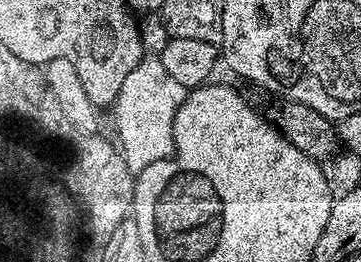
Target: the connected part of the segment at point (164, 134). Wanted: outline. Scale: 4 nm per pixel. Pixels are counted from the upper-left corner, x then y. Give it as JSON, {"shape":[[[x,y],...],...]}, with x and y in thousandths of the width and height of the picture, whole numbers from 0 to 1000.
{"shape":[[[399,214],[380,260],[346,290],[346,321],[335,321],[313,431],[319,496],[330,508],[324,542],[366,668],[380,672],[413,626],[482,592],[479,458],[490,443],[490,412],[501,412],[521,355],[521,332],[490,321],[490,305],[457,275],[457,244],[446,244],[438,214]]]}

